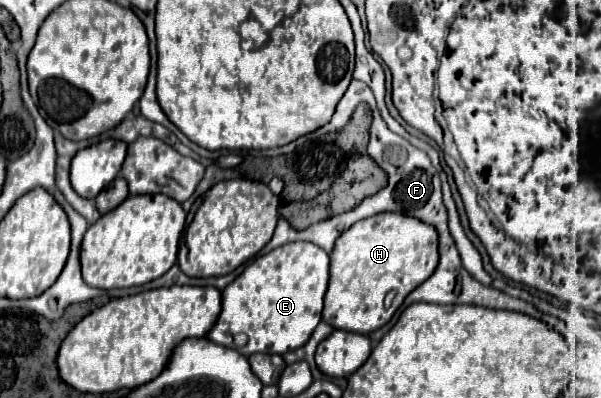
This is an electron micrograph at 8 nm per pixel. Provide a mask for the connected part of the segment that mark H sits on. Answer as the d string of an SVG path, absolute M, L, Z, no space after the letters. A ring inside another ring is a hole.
M395 212L365 218L345 230L331 252L323 322L337 330L357 334L369 334L385 326L407 294L435 272L439 262L437 244L439 236L433 226ZM389 290L397 290L397 296L393 304L385 308L383 298Z

